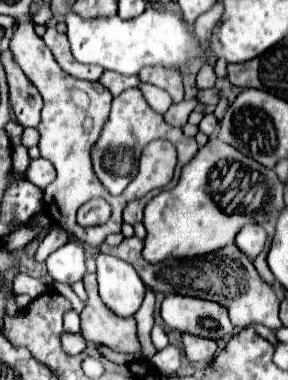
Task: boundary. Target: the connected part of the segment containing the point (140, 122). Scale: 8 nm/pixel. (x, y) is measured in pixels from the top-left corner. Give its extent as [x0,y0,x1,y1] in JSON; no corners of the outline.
[91,89,199,195]

